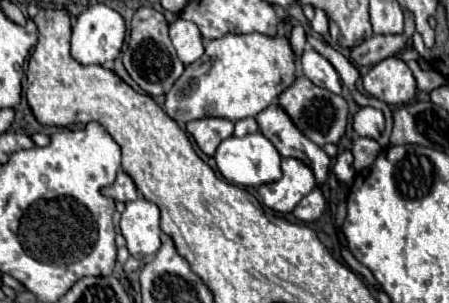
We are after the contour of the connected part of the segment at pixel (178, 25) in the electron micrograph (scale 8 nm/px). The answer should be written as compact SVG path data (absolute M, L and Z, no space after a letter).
M177 18L169 26L169 38L183 64L191 64L203 56L203 40L201 40L195 24L191 24L189 20Z

